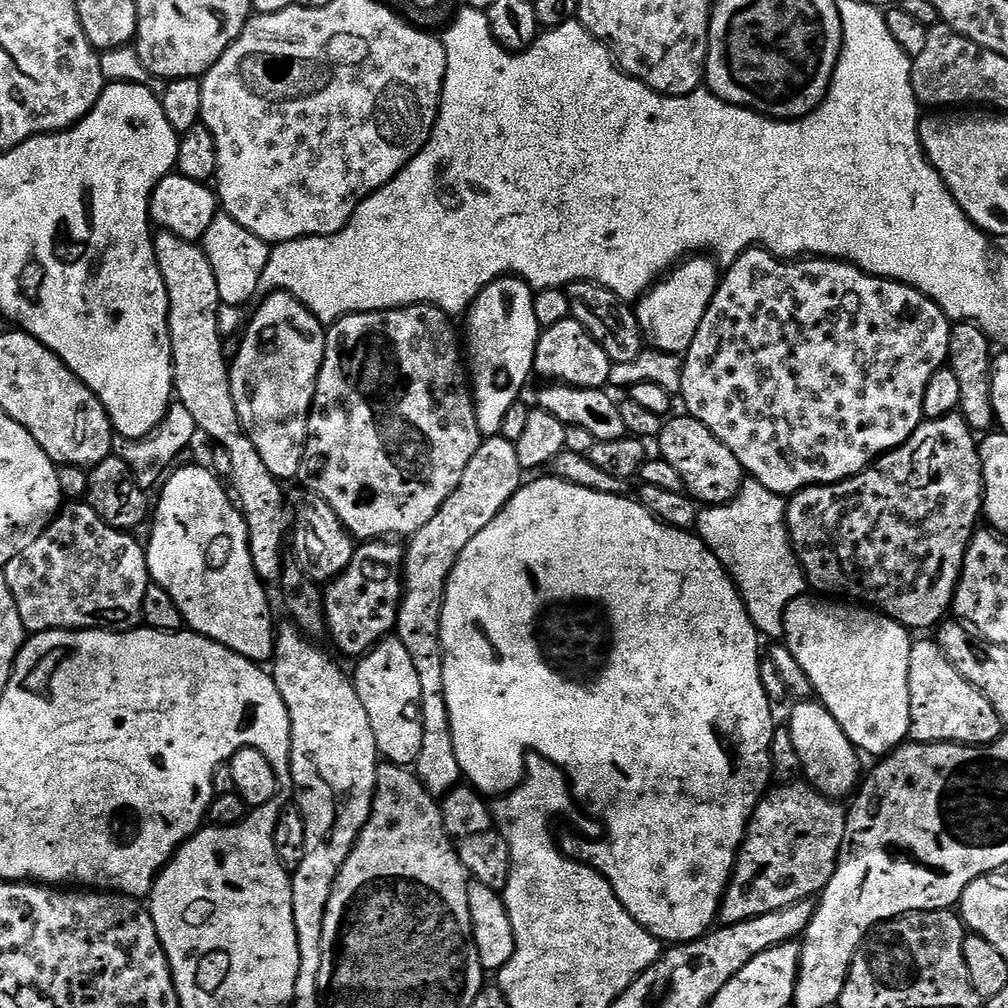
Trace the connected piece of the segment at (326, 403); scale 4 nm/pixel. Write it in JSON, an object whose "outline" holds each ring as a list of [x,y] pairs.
{"outline":[[[409,304],[402,308],[389,308],[383,312],[353,312],[351,316],[343,316],[341,320],[337,320],[335,324],[327,329],[324,338],[324,361],[320,367],[320,373],[316,379],[316,393],[312,399],[312,412],[308,416],[308,444],[304,448],[304,457],[302,458],[302,466],[300,467],[299,479],[304,480],[303,487],[307,491],[318,494],[327,502],[334,510],[334,514],[338,514],[338,518],[343,522],[344,528],[357,541],[367,542],[369,540],[383,540],[388,537],[400,538],[396,536],[404,536],[410,538],[418,530],[422,530],[422,526],[426,526],[426,522],[430,522],[430,518],[434,518],[434,514],[438,514],[438,510],[442,506],[442,502],[446,502],[446,498],[450,498],[450,494],[454,494],[454,490],[458,486],[458,482],[462,482],[462,473],[466,471],[466,466],[470,466],[470,458],[474,458],[474,453],[478,451],[478,446],[482,439],[478,430],[478,418],[476,417],[476,401],[472,398],[472,385],[470,383],[469,373],[466,371],[466,360],[462,355],[462,340],[456,337],[456,328],[453,317],[443,312],[440,308],[434,307],[433,304]]]}

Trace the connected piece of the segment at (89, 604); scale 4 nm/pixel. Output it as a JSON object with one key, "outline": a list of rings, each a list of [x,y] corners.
{"outline":[[[87,502],[65,503],[56,519],[49,524],[47,530],[38,538],[34,538],[34,543],[26,546],[26,550],[22,550],[22,554],[18,554],[15,558],[10,558],[10,562],[3,565],[2,568],[2,575],[6,578],[6,586],[10,586],[10,594],[18,606],[18,614],[25,633],[35,634],[37,632],[58,631],[60,629],[104,629],[108,632],[129,632],[132,629],[139,629],[144,618],[142,614],[142,598],[146,598],[150,577],[148,574],[148,553],[145,545],[141,541],[139,544],[134,537],[135,535],[122,532],[119,528],[102,522],[102,518],[98,518],[98,514]]]}

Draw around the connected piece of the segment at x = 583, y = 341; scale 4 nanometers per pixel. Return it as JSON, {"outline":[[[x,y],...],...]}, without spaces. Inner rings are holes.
{"outline":[[[571,318],[558,322],[558,326],[543,329],[536,343],[534,372],[544,382],[571,384],[574,388],[604,388],[610,378],[612,359],[583,326]]]}

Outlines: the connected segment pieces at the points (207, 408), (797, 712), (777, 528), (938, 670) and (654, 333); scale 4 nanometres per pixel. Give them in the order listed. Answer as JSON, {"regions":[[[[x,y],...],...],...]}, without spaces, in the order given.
{"regions":[[[[157,231],[152,245],[168,295],[175,399],[186,406],[199,431],[203,435],[205,432],[215,447],[230,454],[230,492],[248,527],[254,570],[265,585],[275,585],[286,559],[286,541],[290,536],[290,504],[286,496],[284,500],[285,485],[274,474],[270,474],[266,462],[262,462],[262,454],[258,454],[254,442],[250,442],[244,432],[238,418],[238,406],[234,406],[230,360],[227,355],[224,357],[226,340],[221,336],[218,326],[222,305],[218,282],[214,282],[214,270],[210,270],[210,262],[203,247],[199,243],[178,238],[178,234]]],[[[800,702],[795,705],[792,717],[786,720],[786,726],[790,730],[790,738],[794,738],[794,746],[798,749],[798,758],[800,759],[800,771],[803,779],[817,792],[827,796],[837,802],[843,801],[843,796],[851,797],[857,791],[858,785],[862,780],[862,771],[860,772],[861,753],[852,745],[850,738],[838,726],[834,714],[830,714],[828,709],[819,702]]],[[[748,478],[740,487],[740,492],[725,504],[714,504],[705,507],[697,515],[695,531],[704,545],[716,555],[721,566],[728,571],[732,581],[740,590],[746,610],[754,622],[757,633],[761,637],[769,636],[769,641],[776,642],[784,635],[784,615],[787,607],[796,599],[803,597],[806,592],[804,571],[796,560],[796,551],[788,539],[788,506],[785,497],[772,492],[762,482]]],[[[935,639],[913,643],[910,650],[911,739],[918,744],[992,744],[1002,734],[994,706],[948,659]]],[[[704,254],[693,255],[675,265],[635,301],[634,311],[636,321],[640,323],[640,335],[657,352],[687,352],[690,342],[694,342],[694,334],[698,334],[698,326],[702,326],[702,318],[706,318],[706,310],[720,285],[720,277],[715,259]]]]}

